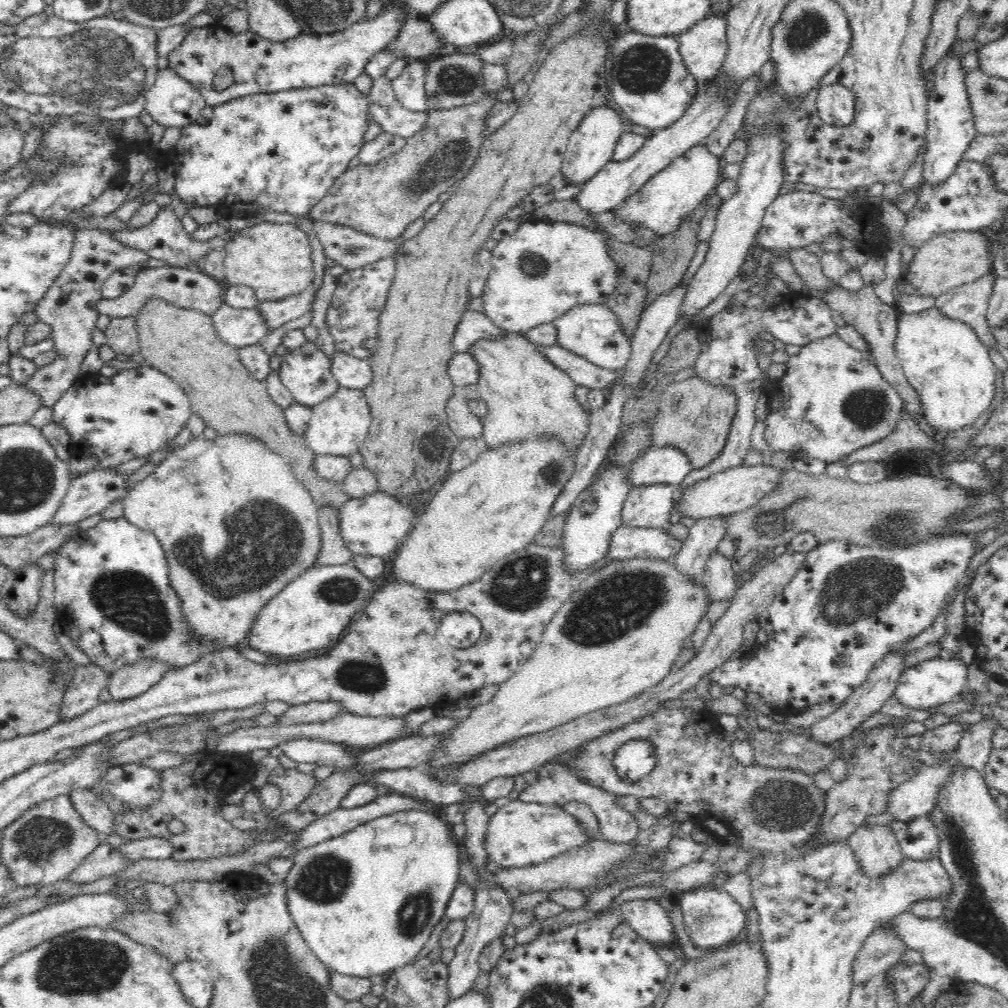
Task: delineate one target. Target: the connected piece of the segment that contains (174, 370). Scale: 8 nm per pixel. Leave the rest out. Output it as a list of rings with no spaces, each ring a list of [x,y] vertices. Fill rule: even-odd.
[[[152,298],[144,302],[137,313],[136,329],[144,364],[164,372],[185,390],[191,411],[203,418],[205,426],[213,428],[220,436],[244,433],[261,440],[289,462],[294,474],[300,476],[300,472],[304,472],[300,481],[310,491],[316,506],[335,506],[339,511],[344,502],[351,499],[340,483],[319,478],[314,470],[308,476],[308,466],[302,468],[302,460],[310,460],[305,437],[288,428],[284,409],[270,399],[266,382],[254,379],[248,372],[240,361],[239,349],[220,340],[209,314]]]

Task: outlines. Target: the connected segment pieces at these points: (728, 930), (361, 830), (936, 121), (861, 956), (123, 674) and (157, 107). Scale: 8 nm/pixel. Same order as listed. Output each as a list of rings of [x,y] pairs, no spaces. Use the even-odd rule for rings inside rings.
[[[721,888],[692,889],[683,892],[677,902],[681,906],[685,930],[696,947],[716,950],[738,941],[738,936],[746,926],[747,914],[725,890]]]
[[[408,810],[388,816],[372,819],[363,825],[357,826],[354,830],[341,834],[336,838],[328,838],[324,842],[308,846],[306,849],[296,852],[292,858],[293,866],[285,877],[288,910],[295,925],[300,929],[302,938],[310,947],[310,950],[324,963],[330,971],[352,977],[375,976],[380,979],[385,977],[386,972],[393,972],[396,969],[414,960],[416,955],[424,948],[430,940],[436,924],[444,918],[448,900],[458,883],[460,876],[459,842],[451,831],[452,827],[444,823],[436,813]]]
[[[950,50],[947,56],[940,59],[940,62],[932,69],[935,76],[934,90],[930,92],[928,100],[927,143],[922,180],[933,186],[952,176],[968,151],[968,146],[977,136],[966,81],[964,81],[966,71],[958,57],[952,55]]]
[[[878,927],[862,944],[852,966],[854,986],[882,975],[893,967],[909,948],[890,927]]]
[[[144,659],[123,666],[110,675],[108,690],[112,701],[123,701],[144,694],[150,690],[164,674],[168,663],[156,659]]]
[[[170,67],[157,72],[146,100],[146,113],[150,114],[154,123],[166,129],[182,130],[190,124],[200,122],[201,113],[207,106],[195,86]]]

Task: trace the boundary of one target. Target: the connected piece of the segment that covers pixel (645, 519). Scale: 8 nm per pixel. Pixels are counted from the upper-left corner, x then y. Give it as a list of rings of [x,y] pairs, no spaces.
[[[664,483],[632,487],[622,506],[622,524],[642,528],[666,528],[670,524],[676,491],[672,485]]]

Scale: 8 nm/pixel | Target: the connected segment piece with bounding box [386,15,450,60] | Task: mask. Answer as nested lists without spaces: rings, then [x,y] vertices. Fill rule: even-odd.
[[[418,15],[410,16],[404,22],[392,45],[386,48],[407,60],[430,60],[450,49],[436,37],[432,23]]]

